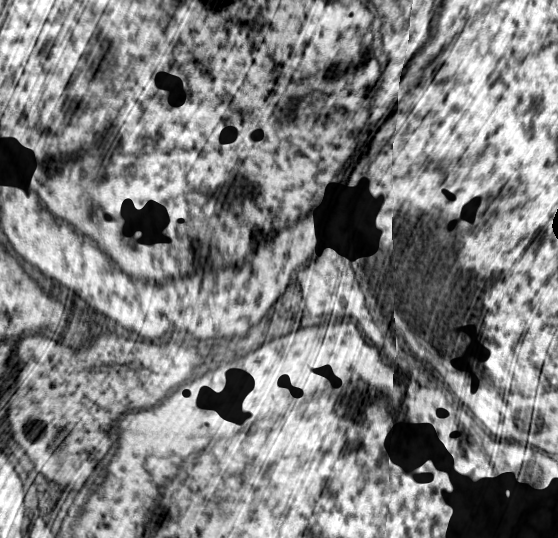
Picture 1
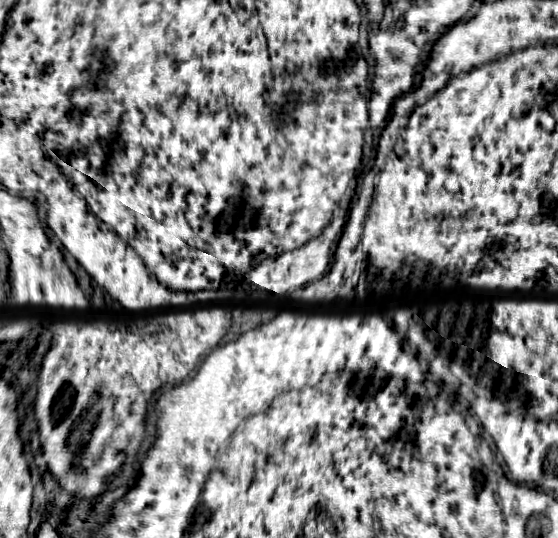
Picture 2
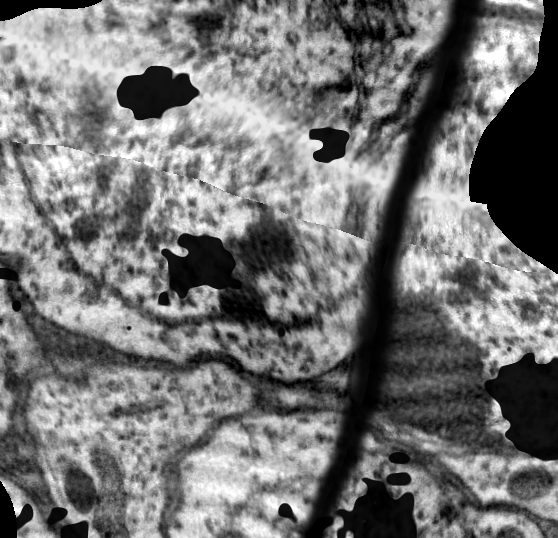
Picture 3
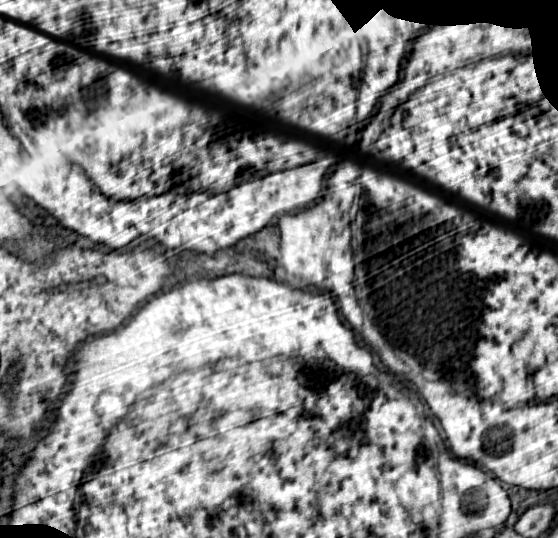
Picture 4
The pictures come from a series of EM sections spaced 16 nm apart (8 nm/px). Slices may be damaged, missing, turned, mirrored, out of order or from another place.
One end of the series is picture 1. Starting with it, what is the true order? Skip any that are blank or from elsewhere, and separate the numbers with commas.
1, 4, 2, 3

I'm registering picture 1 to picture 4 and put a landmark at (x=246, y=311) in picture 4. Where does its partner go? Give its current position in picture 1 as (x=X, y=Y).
(x=274, y=372)

